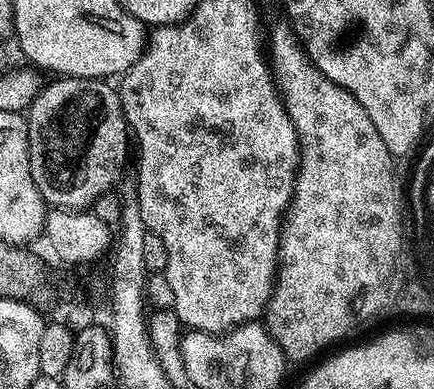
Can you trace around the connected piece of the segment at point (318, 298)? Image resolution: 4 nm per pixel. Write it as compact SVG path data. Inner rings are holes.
M282 22L271 32L271 58L269 54L269 71L271 78L275 83L280 100L283 101L283 109L287 111L288 117L293 124L293 130L299 139L299 164L298 171L295 174L295 191L293 193L293 210L295 208L295 264L280 263L277 268L277 279L273 284L271 297L267 302L265 309L265 327L275 340L275 345L282 350L284 357L288 361L307 360L310 361L317 354L317 350L328 348L330 344L338 344L344 338L356 331L358 326L368 323L370 316L375 316L383 308L383 303L388 303L389 290L387 287L393 284L395 276L394 263L396 261L396 216L398 211L398 187L395 184L395 177L399 174L397 171L396 157L391 155L390 150L381 142L381 134L377 134L377 126L373 126L373 121L369 119L369 114L365 114L365 106L349 94L337 82L325 78L321 70L313 63L307 52L299 43L298 36L295 35L295 29L290 23Z

